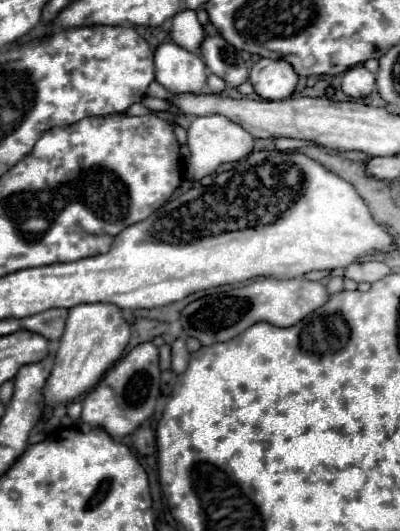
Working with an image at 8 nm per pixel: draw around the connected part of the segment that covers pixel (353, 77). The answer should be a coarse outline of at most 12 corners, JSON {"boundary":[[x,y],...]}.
{"boundary":[[365,66],[343,74],[341,88],[359,100],[375,88],[375,74]]}

